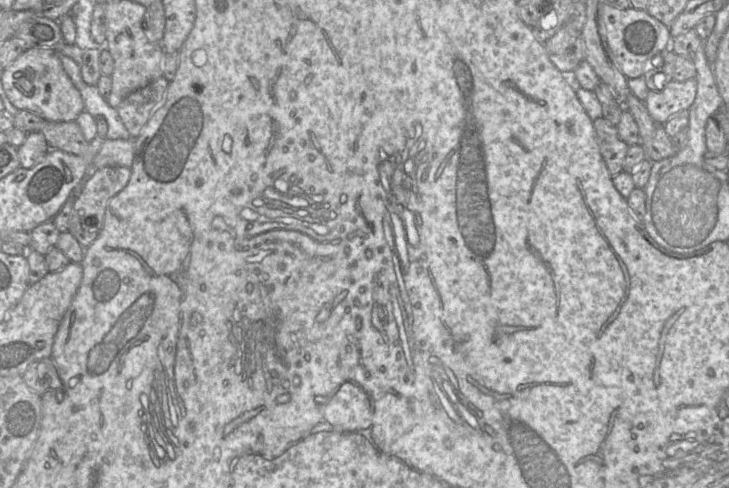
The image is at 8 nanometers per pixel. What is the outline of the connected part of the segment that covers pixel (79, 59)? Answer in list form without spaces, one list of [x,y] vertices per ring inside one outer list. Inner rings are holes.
[[[62,41],[50,49],[53,49],[59,55],[73,59],[80,67],[81,77],[84,83],[95,86],[102,76],[99,65],[101,48],[103,47],[82,50],[75,44],[68,45]]]

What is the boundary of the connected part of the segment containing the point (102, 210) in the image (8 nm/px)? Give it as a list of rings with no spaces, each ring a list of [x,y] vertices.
[[[103,167],[91,170],[82,182],[80,193],[71,208],[69,233],[84,249],[88,248],[99,236],[104,226],[109,201],[127,186],[130,175],[131,169],[128,167]]]

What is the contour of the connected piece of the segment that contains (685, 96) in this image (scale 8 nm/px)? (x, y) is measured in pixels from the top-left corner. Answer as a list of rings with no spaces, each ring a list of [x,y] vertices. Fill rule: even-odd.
[[[695,79],[670,81],[660,91],[648,91],[643,102],[654,122],[663,125],[676,113],[688,110],[696,93]]]

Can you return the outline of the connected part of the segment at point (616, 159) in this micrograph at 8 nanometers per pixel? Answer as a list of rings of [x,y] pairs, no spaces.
[[[604,118],[593,121],[596,140],[609,173],[614,176],[624,172],[624,161],[629,146],[620,139],[617,126]]]

